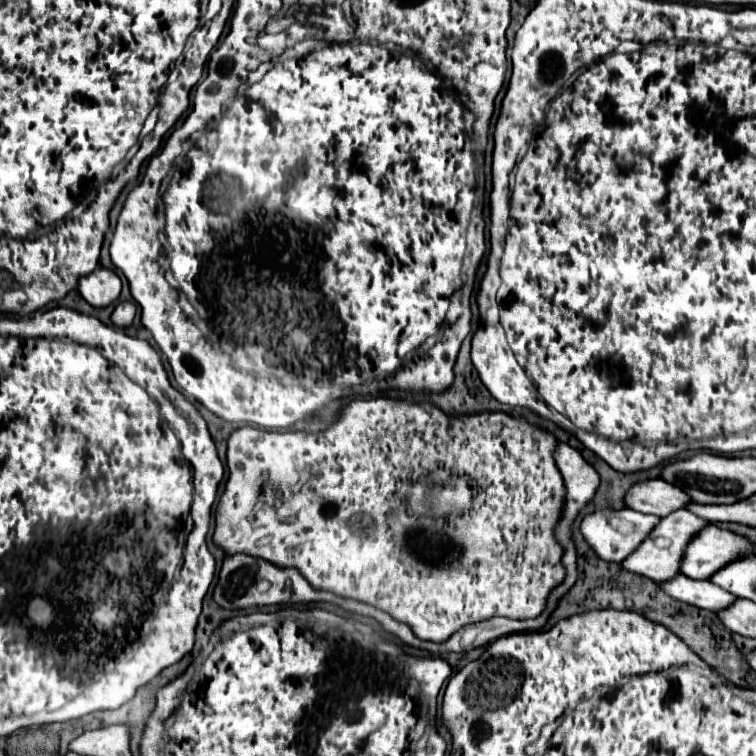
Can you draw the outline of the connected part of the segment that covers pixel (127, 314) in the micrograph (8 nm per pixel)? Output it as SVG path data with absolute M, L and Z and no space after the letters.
M120 302L120 304L114 308L114 312L112 312L112 322L114 322L114 326L126 328L126 326L130 326L130 324L132 324L135 314L136 306L133 302Z

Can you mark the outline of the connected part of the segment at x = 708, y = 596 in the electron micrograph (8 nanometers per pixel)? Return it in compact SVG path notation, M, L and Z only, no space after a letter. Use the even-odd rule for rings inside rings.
M676 574L672 580L658 582L658 586L670 598L704 610L720 610L730 602L734 602L734 594L728 594L710 580L692 580L686 578L684 574Z

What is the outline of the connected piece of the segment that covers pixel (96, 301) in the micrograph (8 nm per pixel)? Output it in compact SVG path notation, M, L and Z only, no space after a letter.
M96 268L92 274L82 276L78 280L78 292L82 294L88 304L96 308L104 308L118 300L122 290L122 280L114 270L108 268Z

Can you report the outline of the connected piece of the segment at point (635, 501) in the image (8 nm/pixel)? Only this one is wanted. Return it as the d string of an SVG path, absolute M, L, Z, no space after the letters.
M660 478L636 482L626 492L628 508L642 514L654 514L658 518L670 514L672 510L684 508L688 502L690 498L678 486L672 486Z

